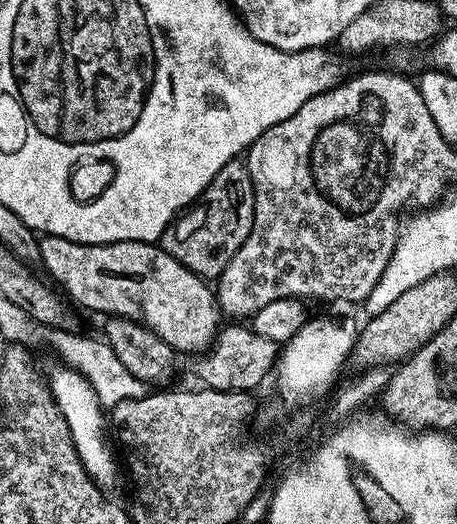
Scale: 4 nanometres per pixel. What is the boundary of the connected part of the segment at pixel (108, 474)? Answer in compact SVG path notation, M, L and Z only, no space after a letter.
M57 365L48 371L48 386L64 421L70 430L72 441L78 450L80 461L92 477L92 481L103 492L110 493L110 490L118 483L118 463L110 452L110 443L106 440L106 427L108 431L108 419L102 416L104 406L97 399L96 390L92 387L85 376L75 371L70 366Z

